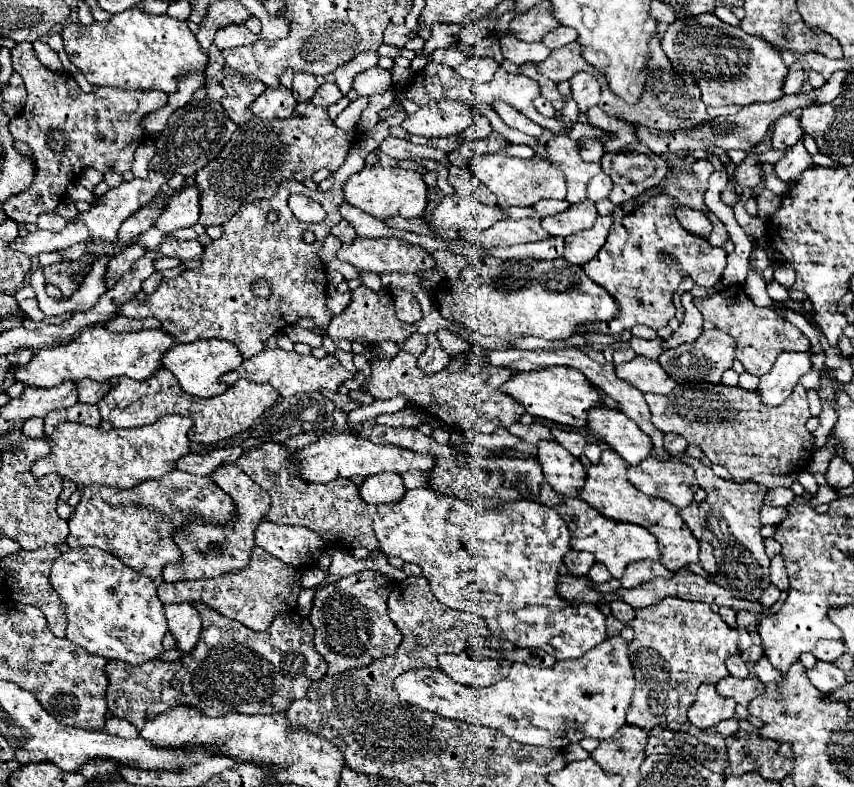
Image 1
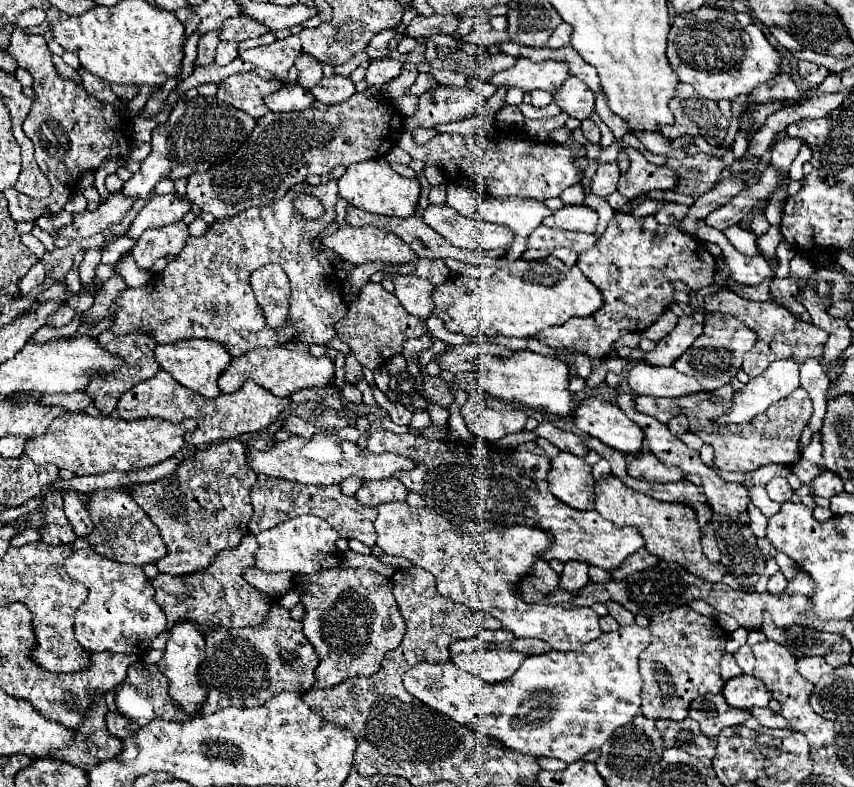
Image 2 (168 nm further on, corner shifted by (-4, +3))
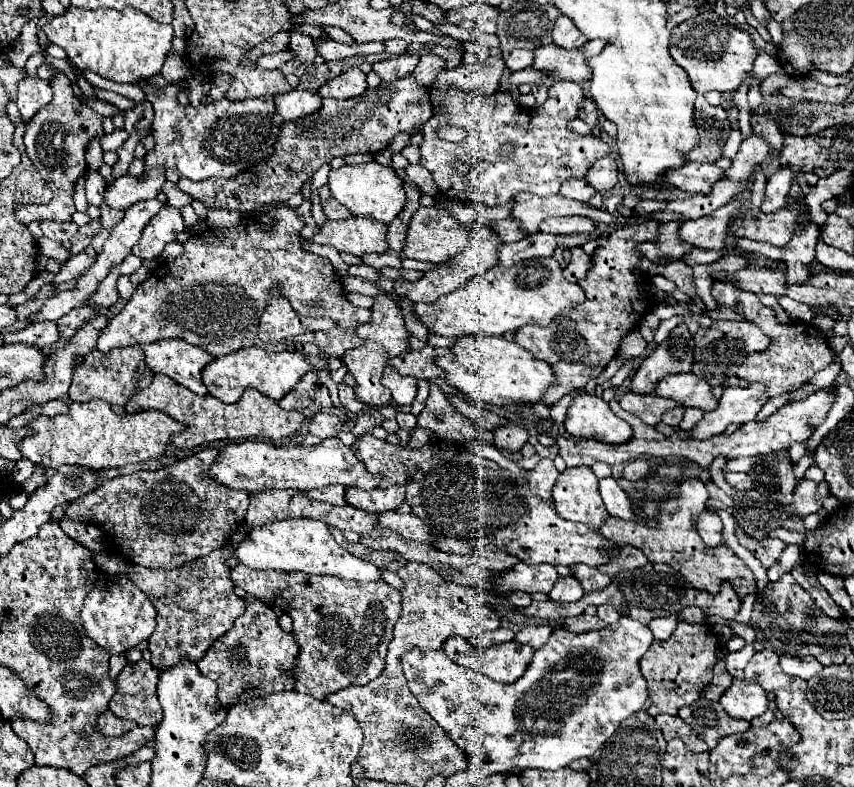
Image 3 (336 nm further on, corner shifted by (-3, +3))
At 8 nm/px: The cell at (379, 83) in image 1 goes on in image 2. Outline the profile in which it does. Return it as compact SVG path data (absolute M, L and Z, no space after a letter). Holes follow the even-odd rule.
M384 58L384 60L372 60L366 72L366 82L368 86L382 86L390 80L394 80L400 74L402 62L394 60L394 58Z

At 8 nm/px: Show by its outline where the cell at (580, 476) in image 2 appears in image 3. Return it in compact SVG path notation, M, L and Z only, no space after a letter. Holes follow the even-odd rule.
M587 466L567 468L559 474L553 486L555 512L573 522L583 522L591 530L599 532L603 522L607 522L609 512L599 494L599 480Z

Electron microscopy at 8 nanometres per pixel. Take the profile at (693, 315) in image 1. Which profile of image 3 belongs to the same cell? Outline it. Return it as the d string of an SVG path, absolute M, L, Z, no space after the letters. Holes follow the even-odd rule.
M681 324L667 340L657 344L657 348L641 362L635 376L631 378L631 392L653 394L655 386L671 374L687 374L693 368L693 336L687 326Z

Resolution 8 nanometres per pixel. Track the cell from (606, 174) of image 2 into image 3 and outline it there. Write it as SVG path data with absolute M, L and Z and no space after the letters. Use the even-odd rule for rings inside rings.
M603 156L599 158L591 170L587 172L587 182L601 194L609 192L615 184L617 184L617 178L619 178L619 168L617 168L617 162L611 158L611 156Z

